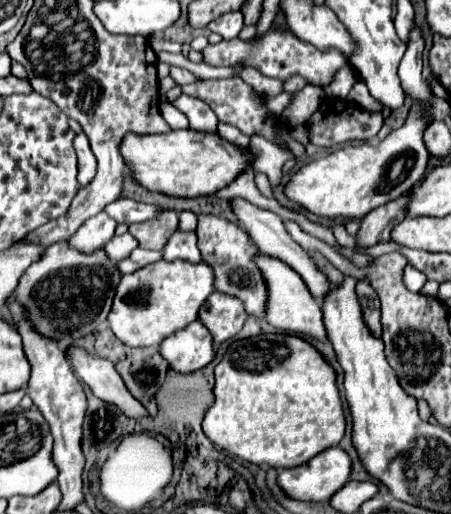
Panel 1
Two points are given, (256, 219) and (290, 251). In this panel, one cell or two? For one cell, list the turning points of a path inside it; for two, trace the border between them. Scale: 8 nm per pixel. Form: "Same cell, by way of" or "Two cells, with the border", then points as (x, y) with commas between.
Same cell, by way of (255, 221)

